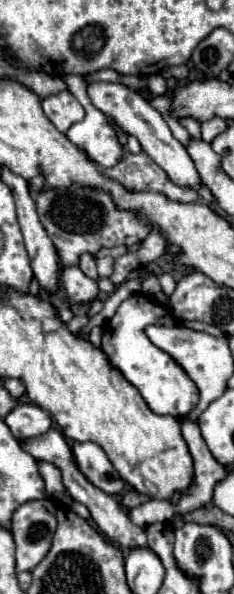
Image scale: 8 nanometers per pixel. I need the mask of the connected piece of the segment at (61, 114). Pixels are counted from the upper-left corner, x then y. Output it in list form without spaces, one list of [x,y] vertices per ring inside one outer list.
[[[69,91],[47,97],[43,101],[43,111],[45,111],[47,119],[61,133],[65,133],[73,123],[77,123],[77,121],[81,121],[85,117],[85,111],[83,111],[81,103]]]

